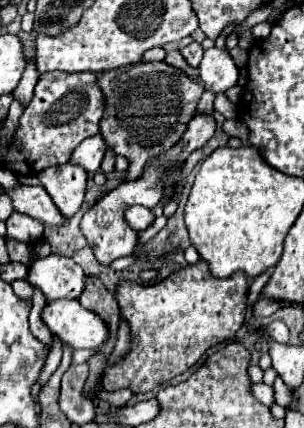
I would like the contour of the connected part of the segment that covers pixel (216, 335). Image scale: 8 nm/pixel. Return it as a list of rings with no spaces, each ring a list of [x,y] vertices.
[[[204,260],[172,272],[152,286],[142,286],[134,280],[118,280],[116,300],[122,318],[130,326],[130,350],[104,370],[104,390],[128,388],[134,394],[150,392],[168,384],[174,376],[184,374],[210,346],[236,336],[244,324],[246,292],[248,278],[242,272],[218,280],[210,274]]]

